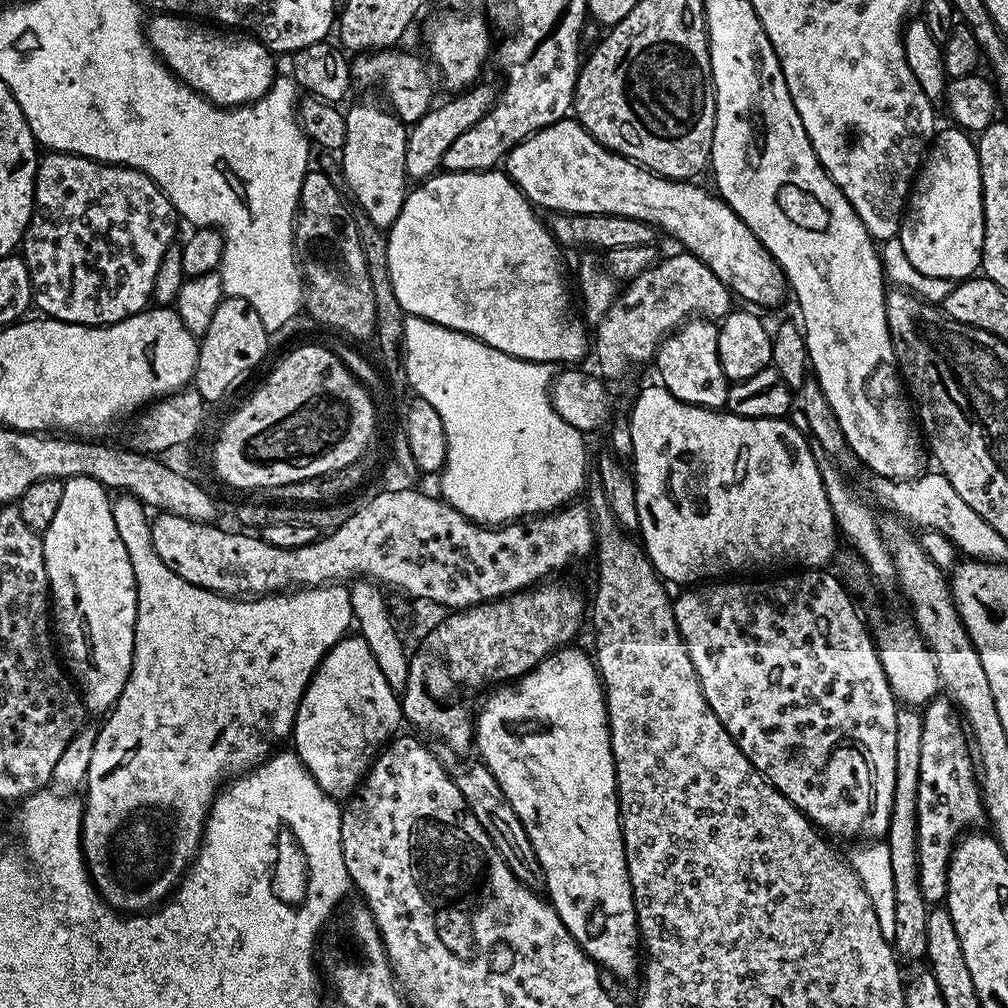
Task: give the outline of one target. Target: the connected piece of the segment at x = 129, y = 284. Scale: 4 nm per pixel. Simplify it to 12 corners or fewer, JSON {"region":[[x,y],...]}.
{"region":[[36,165],[32,303],[107,326],[149,307],[174,209],[145,172]]}

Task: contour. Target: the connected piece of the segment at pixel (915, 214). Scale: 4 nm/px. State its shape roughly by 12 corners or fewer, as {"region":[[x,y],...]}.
{"region":[[933,136],[898,237],[916,271],[959,282],[984,254],[973,137]]}

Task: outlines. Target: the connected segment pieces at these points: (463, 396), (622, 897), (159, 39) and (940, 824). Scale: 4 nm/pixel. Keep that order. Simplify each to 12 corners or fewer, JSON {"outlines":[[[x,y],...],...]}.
{"outlines":[[[403,319],[446,503],[481,526],[565,507],[585,437],[553,365]],[[565,646],[475,713],[474,748],[574,942],[641,943],[604,685]],[[156,14],[146,39],[181,84],[248,106],[274,83],[251,34],[207,32]],[[923,705],[916,841],[922,894],[986,811],[956,705]]]}

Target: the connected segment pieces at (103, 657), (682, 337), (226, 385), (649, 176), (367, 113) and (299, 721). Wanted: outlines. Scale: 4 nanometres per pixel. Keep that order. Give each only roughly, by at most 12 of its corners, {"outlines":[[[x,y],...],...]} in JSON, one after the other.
{"outlines":[[[64,481],[42,534],[50,616],[89,713],[136,649],[109,489]],[[692,318],[656,350],[659,383],[720,410],[730,382],[711,319]],[[242,298],[221,299],[198,347],[194,387],[220,400],[268,352]],[[565,118],[519,141],[528,203],[681,240],[739,299],[784,273],[719,195],[602,147]],[[372,104],[347,109],[344,180],[387,230],[410,184],[408,128]],[[364,637],[324,655],[290,740],[326,795],[360,787],[402,724]]]}

